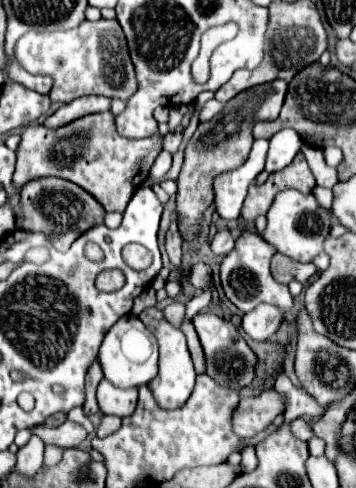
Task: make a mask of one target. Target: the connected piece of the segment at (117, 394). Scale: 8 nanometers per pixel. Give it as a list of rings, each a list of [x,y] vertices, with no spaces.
[[[106,378],[98,384],[98,404],[104,414],[114,416],[128,416],[134,412],[138,402],[138,390],[136,388],[118,388],[110,384]]]

